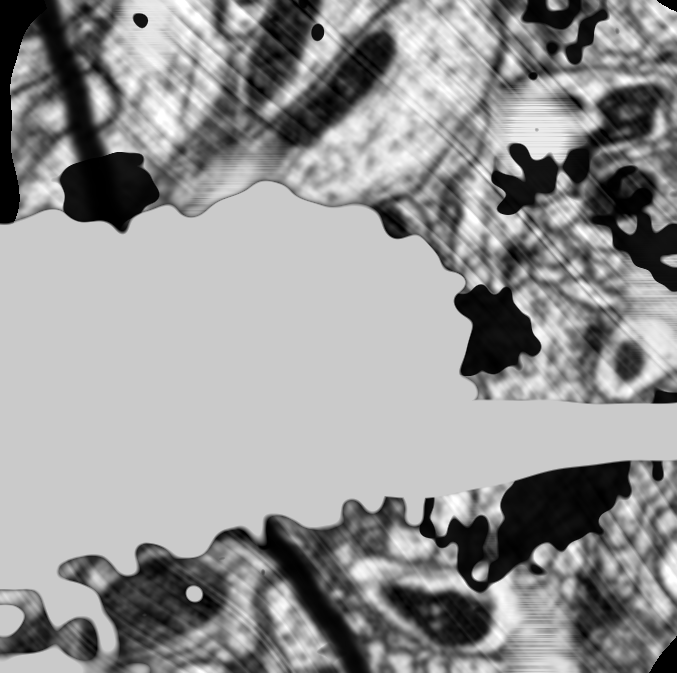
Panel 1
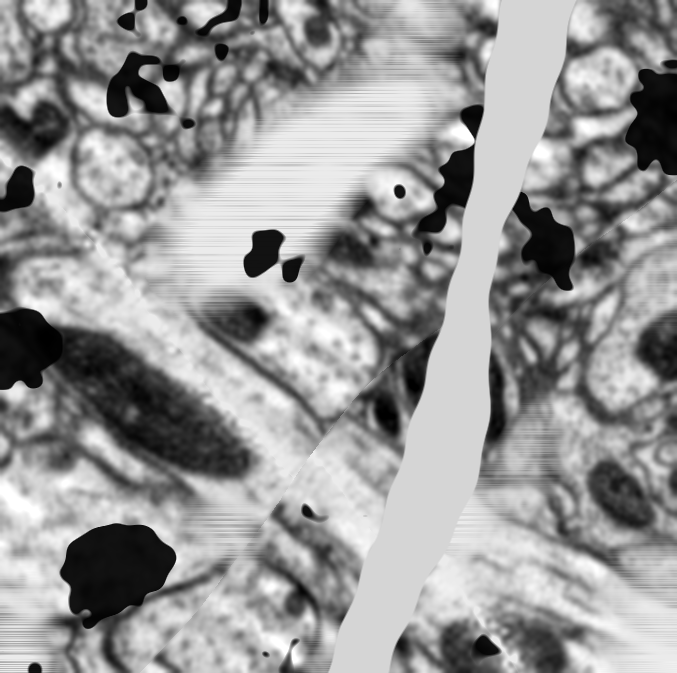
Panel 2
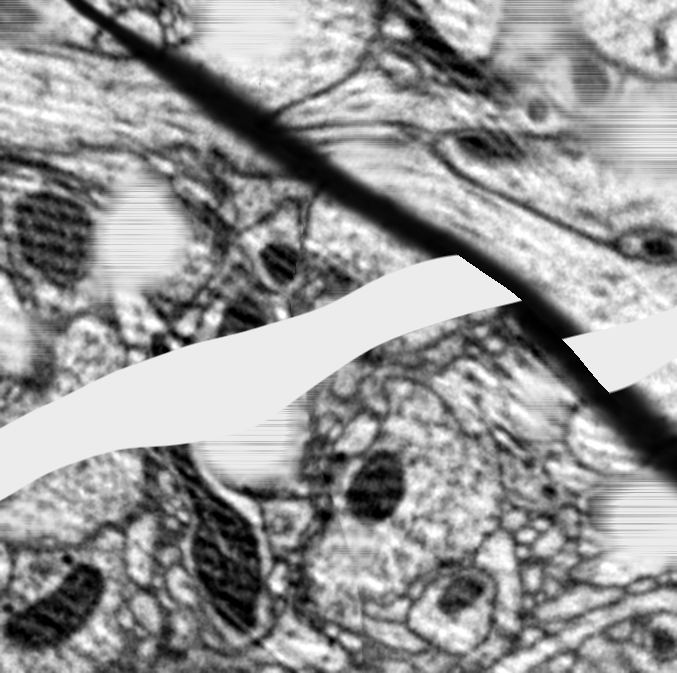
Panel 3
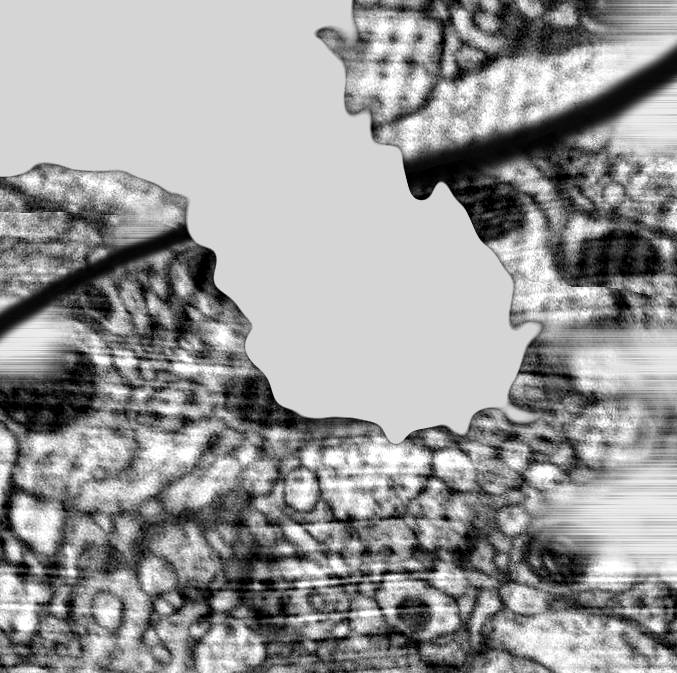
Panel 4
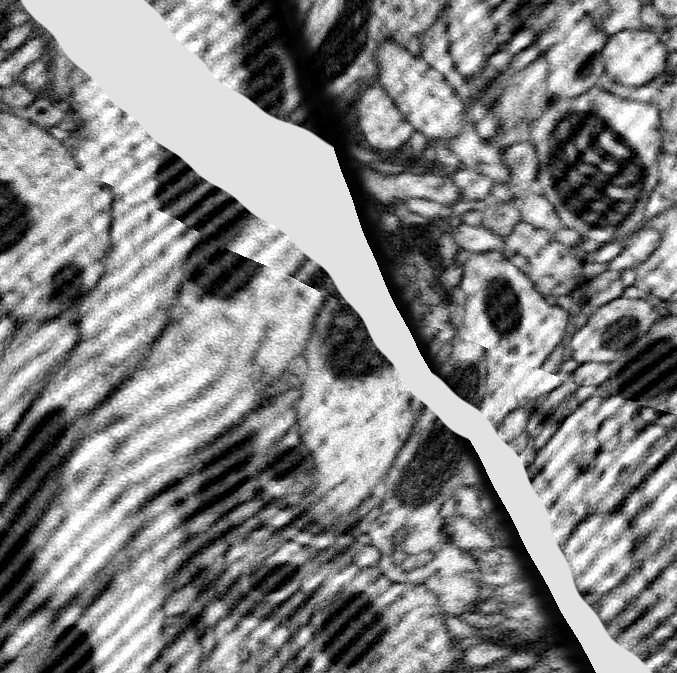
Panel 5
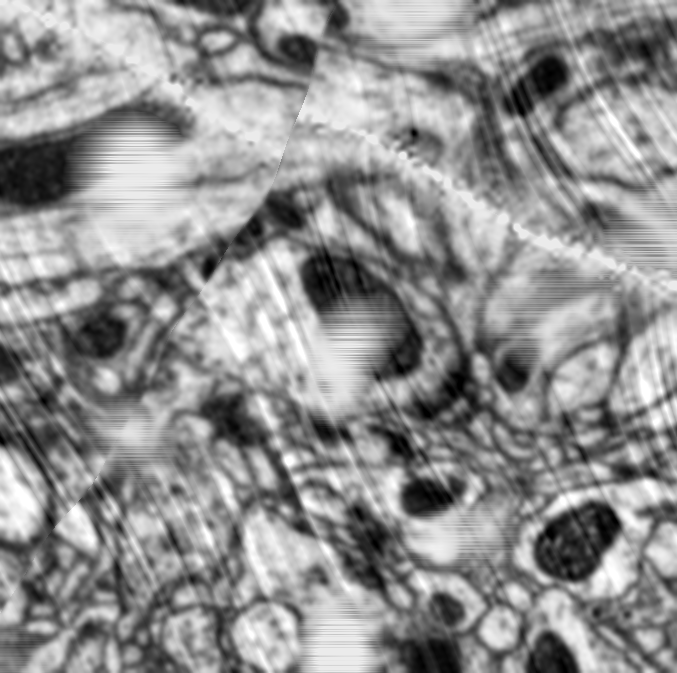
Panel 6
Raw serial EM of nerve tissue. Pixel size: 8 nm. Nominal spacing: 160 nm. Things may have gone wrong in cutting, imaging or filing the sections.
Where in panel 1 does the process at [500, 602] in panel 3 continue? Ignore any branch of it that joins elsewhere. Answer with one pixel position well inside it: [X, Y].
[589, 291]

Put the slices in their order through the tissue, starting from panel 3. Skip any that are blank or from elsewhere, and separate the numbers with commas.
3, 1, 2, 4, 5, 6

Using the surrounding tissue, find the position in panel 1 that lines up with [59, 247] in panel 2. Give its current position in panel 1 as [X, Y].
[483, 84]

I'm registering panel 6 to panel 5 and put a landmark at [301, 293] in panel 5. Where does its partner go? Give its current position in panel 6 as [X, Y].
[383, 253]

